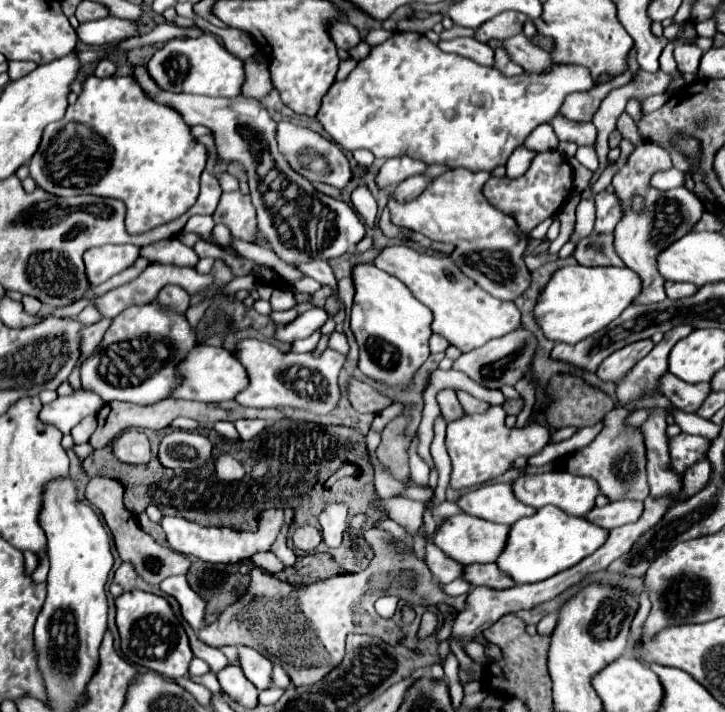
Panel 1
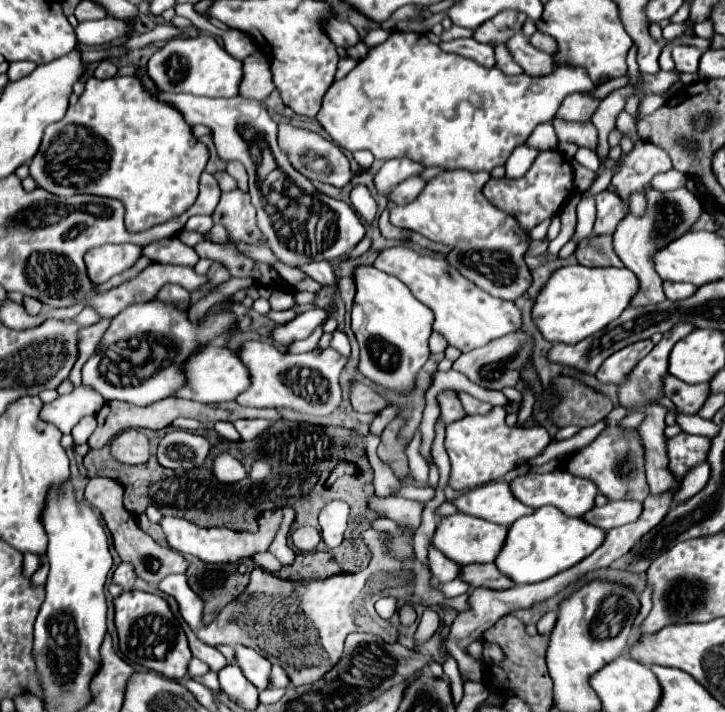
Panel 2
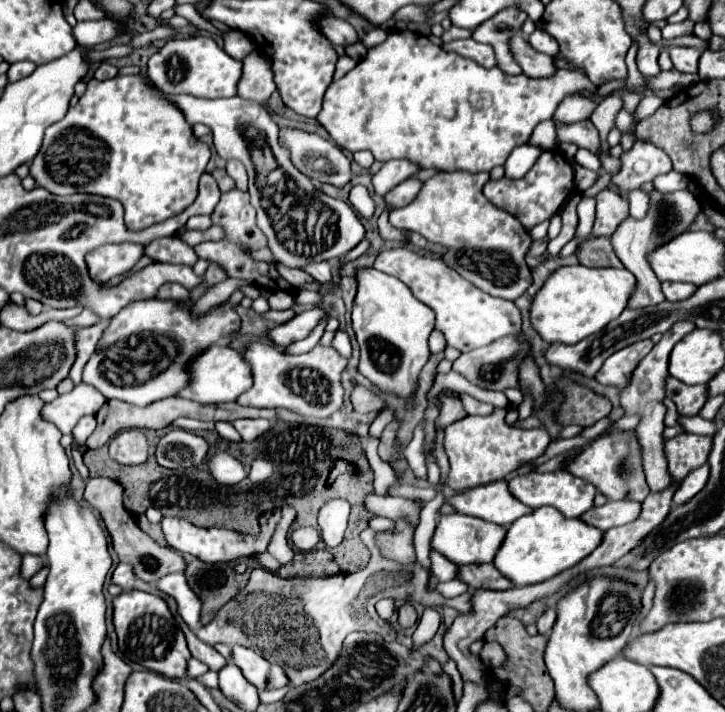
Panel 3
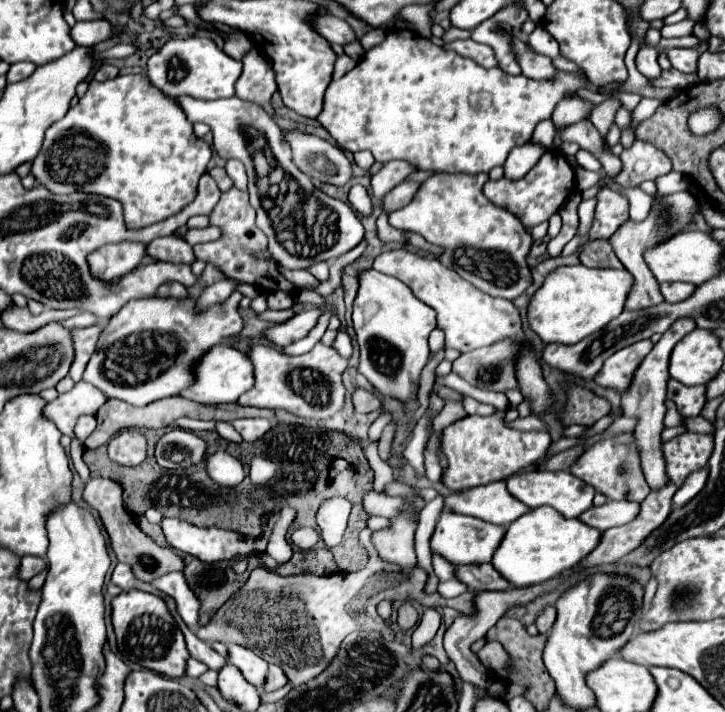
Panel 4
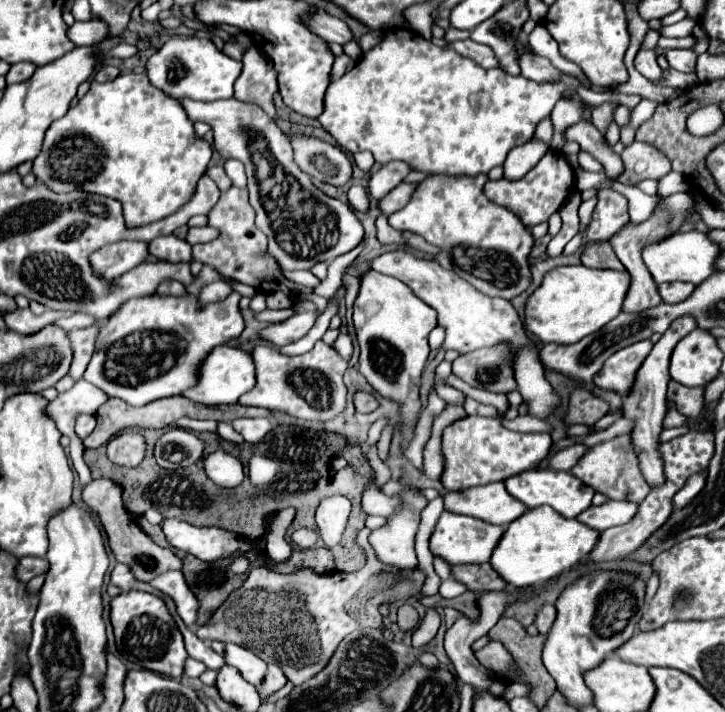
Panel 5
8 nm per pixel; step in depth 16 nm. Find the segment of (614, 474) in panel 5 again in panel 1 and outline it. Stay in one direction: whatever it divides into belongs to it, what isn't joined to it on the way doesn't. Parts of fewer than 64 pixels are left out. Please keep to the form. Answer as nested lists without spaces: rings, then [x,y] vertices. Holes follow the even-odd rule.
[[[618,406],[608,416],[604,416],[604,430],[584,448],[576,450],[574,454],[564,456],[562,466],[564,470],[592,478],[600,492],[608,500],[644,500],[648,496],[648,482],[646,482],[646,462],[644,462],[644,442],[638,428],[626,428],[622,420],[628,416],[628,410]]]

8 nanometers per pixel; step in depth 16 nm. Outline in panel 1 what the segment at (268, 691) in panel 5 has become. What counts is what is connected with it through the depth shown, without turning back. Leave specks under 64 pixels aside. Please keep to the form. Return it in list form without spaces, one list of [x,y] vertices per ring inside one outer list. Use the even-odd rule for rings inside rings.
[[[274,666],[272,670],[272,686],[278,686],[278,688],[286,688],[290,684],[290,678],[288,674],[284,672],[282,666]]]

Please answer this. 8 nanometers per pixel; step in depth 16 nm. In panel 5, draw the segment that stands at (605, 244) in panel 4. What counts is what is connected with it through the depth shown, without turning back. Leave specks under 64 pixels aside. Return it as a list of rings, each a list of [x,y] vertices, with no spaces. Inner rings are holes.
[[[596,242],[596,244],[586,244],[584,254],[582,254],[582,264],[588,268],[598,268],[598,270],[624,270],[620,264],[618,256],[612,252],[612,246],[608,242]]]

